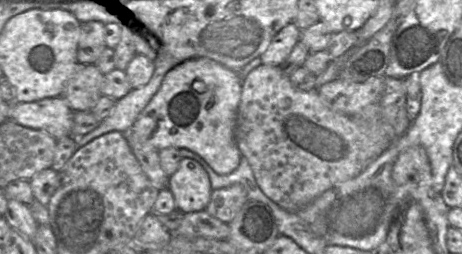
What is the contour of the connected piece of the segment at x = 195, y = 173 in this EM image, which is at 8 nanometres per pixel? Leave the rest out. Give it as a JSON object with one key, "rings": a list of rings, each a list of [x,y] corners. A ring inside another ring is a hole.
{"rings":[[[187,157],[181,159],[176,172],[169,176],[167,189],[173,194],[176,209],[184,214],[205,210],[212,191],[205,169]]]}

